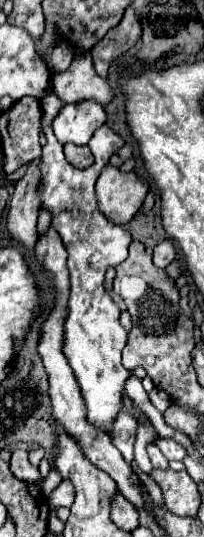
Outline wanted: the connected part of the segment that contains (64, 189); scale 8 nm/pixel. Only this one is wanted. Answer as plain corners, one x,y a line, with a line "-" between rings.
50,126
46,128
46,140
48,142
40,158
42,176
38,196
42,208
46,208
52,216
52,228
60,234
64,242
70,270
70,298
68,316
64,322
62,352
80,384
82,396
88,406
88,420
96,428
110,432
116,414
122,410
124,382
130,372
120,362
128,332
120,326
118,306
104,290
104,274
110,266
116,266
126,260
132,236
122,226
110,224
98,210
94,198
94,184
100,176
100,170
108,164
108,158
124,146
124,140
108,126
98,128
88,142
88,147
94,155
94,163
86,170
78,170
66,162
62,144
54,138

